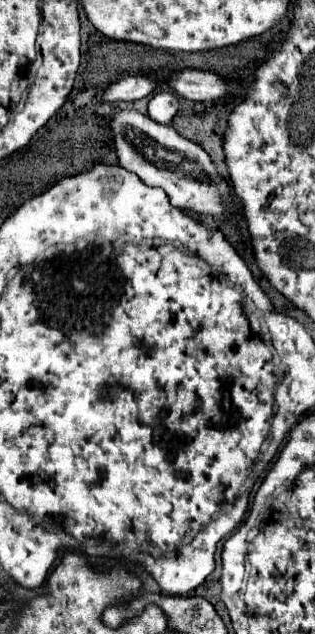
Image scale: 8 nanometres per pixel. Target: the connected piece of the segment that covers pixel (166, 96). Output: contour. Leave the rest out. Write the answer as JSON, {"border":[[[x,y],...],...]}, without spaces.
{"border":[[[161,91],[149,101],[149,117],[155,123],[169,125],[173,121],[173,117],[177,115],[177,111],[179,111],[179,101],[169,91]]]}

